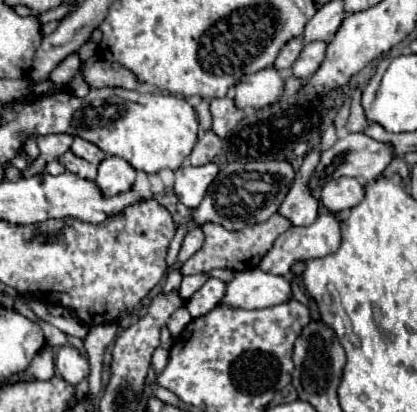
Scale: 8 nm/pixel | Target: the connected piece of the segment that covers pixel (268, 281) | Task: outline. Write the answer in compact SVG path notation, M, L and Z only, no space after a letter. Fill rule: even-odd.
M260 268L234 272L234 278L226 282L222 306L230 308L268 308L286 302L292 296L290 282L282 276L266 274Z

